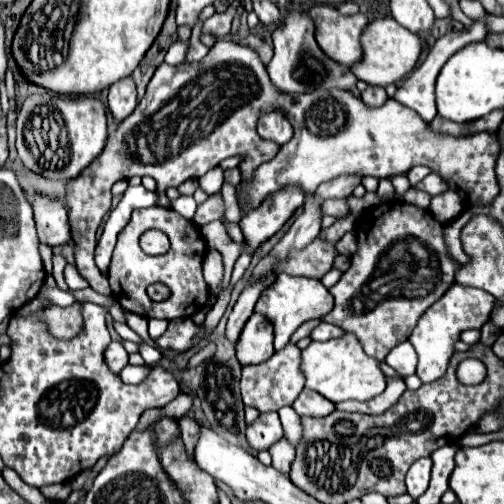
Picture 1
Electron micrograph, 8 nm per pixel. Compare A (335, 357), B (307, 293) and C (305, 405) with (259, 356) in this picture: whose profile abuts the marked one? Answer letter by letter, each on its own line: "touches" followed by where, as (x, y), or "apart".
A: apart
B: touches (271, 327)
C: apart

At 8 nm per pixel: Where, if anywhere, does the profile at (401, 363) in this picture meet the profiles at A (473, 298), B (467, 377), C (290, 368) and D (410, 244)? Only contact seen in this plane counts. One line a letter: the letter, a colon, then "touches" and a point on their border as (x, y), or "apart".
A: touches (415, 353)
B: apart
C: apart
D: touches (394, 347)

